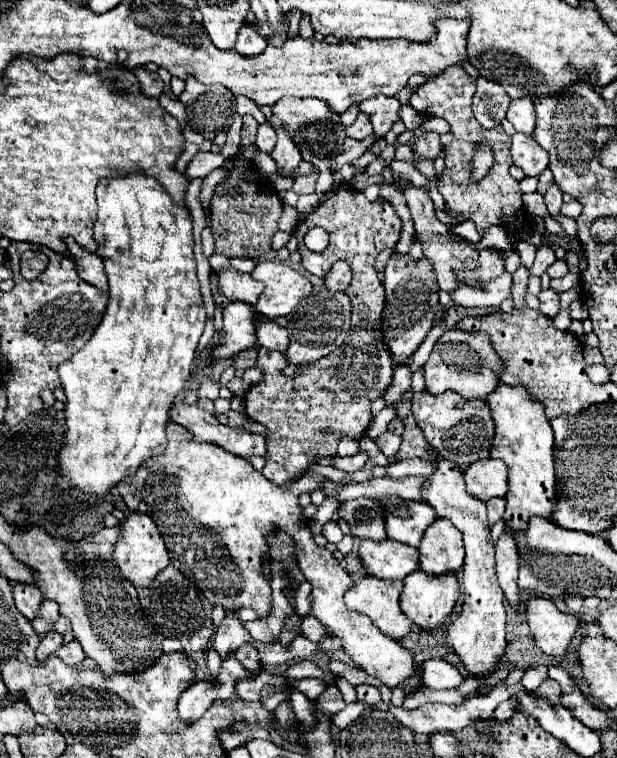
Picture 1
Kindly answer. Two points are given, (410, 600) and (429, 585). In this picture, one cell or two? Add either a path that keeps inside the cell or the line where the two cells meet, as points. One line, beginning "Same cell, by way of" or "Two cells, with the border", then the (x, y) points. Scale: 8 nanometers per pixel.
Same cell, by way of (423, 599)

